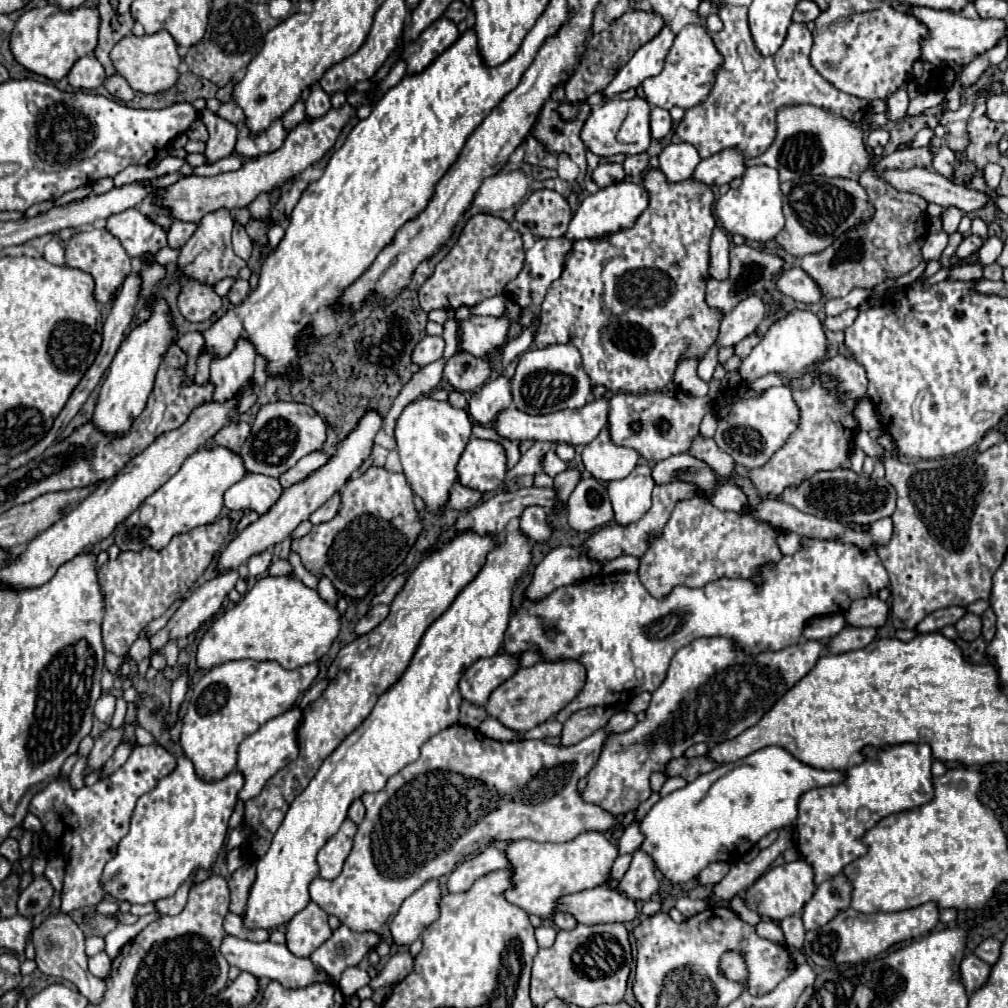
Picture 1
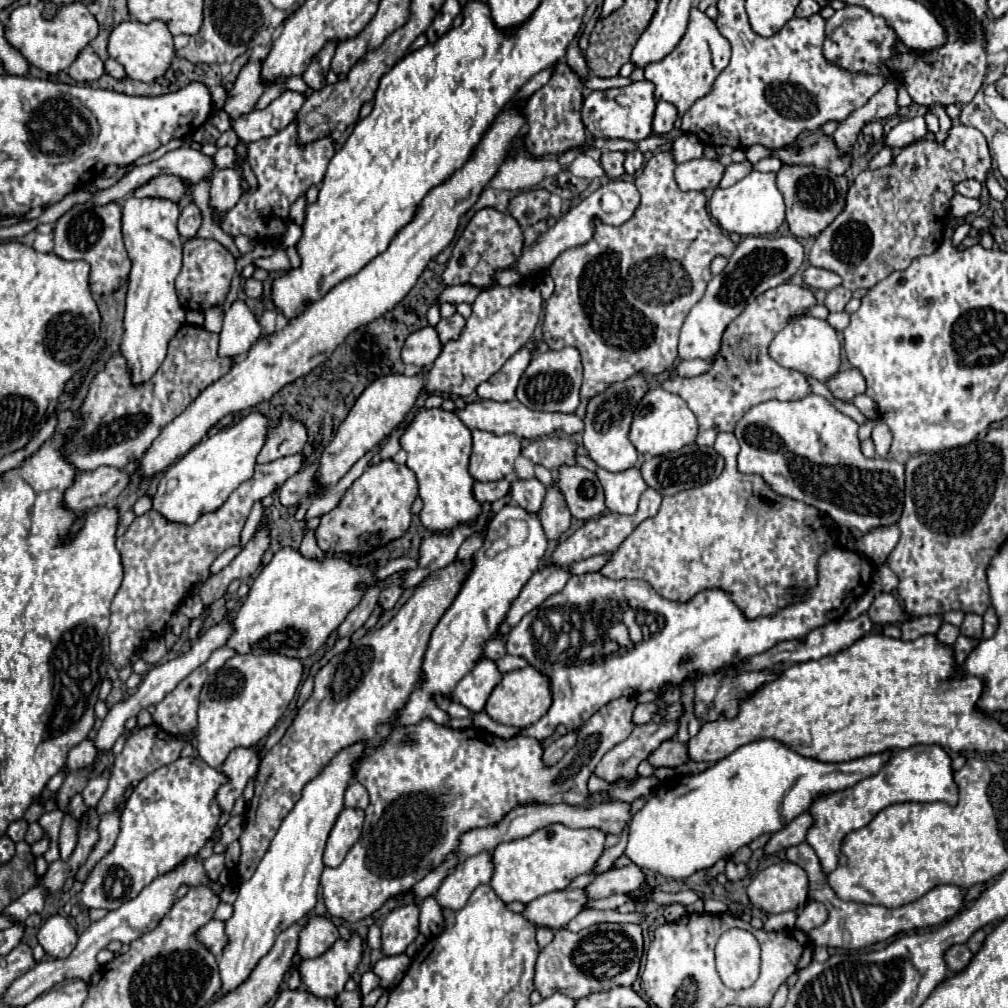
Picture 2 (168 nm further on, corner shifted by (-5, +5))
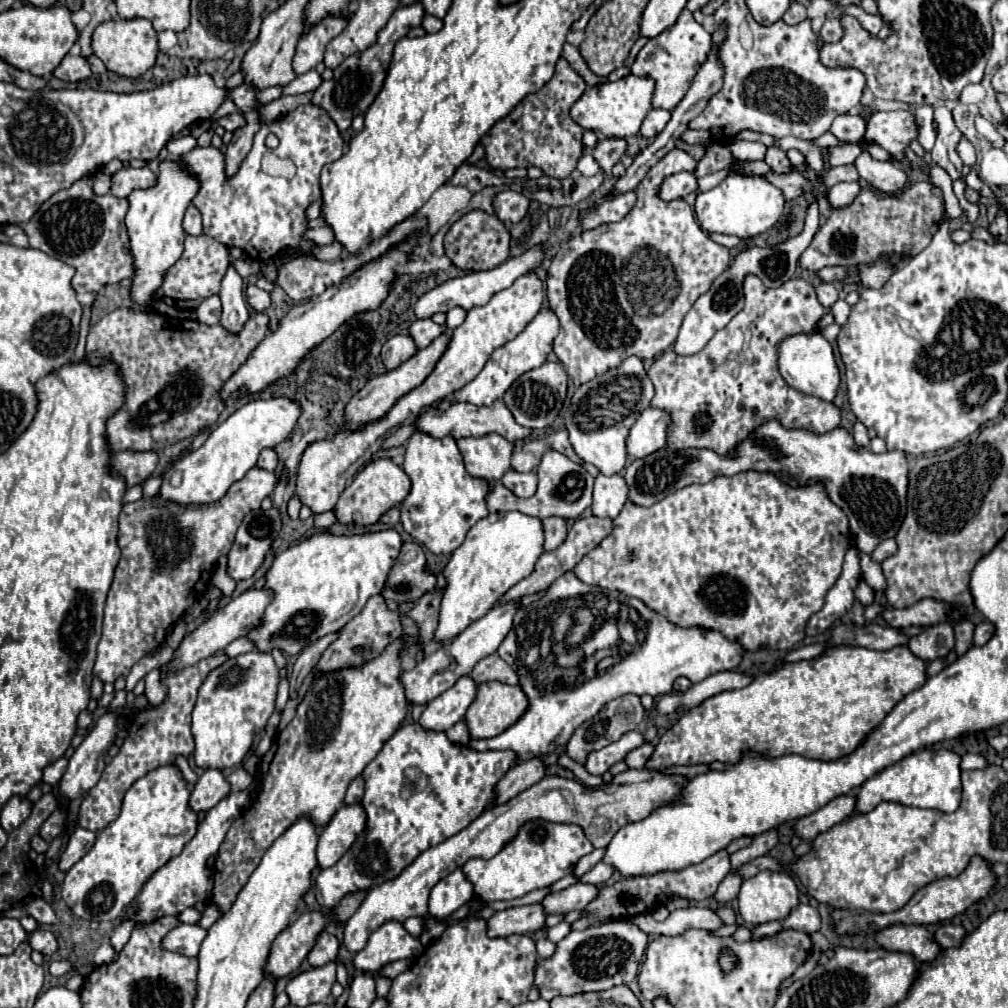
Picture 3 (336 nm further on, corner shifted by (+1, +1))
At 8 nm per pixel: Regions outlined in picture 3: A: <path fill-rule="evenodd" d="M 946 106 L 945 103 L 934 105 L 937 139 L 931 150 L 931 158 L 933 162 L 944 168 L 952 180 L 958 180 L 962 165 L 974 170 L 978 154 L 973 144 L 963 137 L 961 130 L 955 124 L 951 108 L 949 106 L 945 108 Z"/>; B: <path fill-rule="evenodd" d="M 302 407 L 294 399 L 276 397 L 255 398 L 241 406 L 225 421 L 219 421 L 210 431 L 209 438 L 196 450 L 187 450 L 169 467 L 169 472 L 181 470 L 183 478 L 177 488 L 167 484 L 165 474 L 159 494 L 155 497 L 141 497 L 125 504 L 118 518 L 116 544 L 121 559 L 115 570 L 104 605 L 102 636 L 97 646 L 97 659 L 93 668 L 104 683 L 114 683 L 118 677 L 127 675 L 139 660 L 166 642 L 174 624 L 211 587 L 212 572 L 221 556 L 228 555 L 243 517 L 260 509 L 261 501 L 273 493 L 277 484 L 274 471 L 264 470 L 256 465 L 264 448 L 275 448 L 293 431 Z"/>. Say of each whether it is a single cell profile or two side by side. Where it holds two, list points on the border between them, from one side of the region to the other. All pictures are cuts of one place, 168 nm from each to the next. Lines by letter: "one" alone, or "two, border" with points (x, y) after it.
A: two, border (963, 137), (955, 148), (963, 164)
B: two, border (256, 465), (236, 481), (219, 499), (209, 503), (182, 505), (159, 495)

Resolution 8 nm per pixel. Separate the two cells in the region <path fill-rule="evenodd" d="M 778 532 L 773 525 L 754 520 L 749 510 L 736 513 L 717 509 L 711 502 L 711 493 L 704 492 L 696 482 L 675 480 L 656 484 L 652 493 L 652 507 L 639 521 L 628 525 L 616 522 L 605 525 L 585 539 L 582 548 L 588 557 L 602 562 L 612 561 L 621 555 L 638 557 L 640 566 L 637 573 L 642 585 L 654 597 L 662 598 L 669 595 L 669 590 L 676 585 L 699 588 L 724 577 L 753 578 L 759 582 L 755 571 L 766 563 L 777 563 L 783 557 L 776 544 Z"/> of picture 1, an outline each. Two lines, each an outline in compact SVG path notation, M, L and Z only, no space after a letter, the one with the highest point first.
M675 480L666 484L656 484L652 493L652 507L644 514L639 521L633 521L628 525L613 522L613 524L601 527L585 539L582 548L586 550L588 557L597 561L612 561L621 555L632 555L633 557L642 557L648 552L652 539L660 537L664 526L668 523L672 511L680 501L692 499L694 497L705 497L711 500L711 493L704 492L696 482Z
M700 496L680 501L672 511L668 523L664 526L662 535L652 539L648 552L639 557L640 566L637 573L642 585L656 598L669 595L669 590L676 585L699 588L724 577L753 578L759 582L759 578L755 576L755 571L766 563L777 563L783 557L779 546L776 544L778 532L779 530L773 525L754 520L749 510L740 513L722 511L714 507L711 500Z

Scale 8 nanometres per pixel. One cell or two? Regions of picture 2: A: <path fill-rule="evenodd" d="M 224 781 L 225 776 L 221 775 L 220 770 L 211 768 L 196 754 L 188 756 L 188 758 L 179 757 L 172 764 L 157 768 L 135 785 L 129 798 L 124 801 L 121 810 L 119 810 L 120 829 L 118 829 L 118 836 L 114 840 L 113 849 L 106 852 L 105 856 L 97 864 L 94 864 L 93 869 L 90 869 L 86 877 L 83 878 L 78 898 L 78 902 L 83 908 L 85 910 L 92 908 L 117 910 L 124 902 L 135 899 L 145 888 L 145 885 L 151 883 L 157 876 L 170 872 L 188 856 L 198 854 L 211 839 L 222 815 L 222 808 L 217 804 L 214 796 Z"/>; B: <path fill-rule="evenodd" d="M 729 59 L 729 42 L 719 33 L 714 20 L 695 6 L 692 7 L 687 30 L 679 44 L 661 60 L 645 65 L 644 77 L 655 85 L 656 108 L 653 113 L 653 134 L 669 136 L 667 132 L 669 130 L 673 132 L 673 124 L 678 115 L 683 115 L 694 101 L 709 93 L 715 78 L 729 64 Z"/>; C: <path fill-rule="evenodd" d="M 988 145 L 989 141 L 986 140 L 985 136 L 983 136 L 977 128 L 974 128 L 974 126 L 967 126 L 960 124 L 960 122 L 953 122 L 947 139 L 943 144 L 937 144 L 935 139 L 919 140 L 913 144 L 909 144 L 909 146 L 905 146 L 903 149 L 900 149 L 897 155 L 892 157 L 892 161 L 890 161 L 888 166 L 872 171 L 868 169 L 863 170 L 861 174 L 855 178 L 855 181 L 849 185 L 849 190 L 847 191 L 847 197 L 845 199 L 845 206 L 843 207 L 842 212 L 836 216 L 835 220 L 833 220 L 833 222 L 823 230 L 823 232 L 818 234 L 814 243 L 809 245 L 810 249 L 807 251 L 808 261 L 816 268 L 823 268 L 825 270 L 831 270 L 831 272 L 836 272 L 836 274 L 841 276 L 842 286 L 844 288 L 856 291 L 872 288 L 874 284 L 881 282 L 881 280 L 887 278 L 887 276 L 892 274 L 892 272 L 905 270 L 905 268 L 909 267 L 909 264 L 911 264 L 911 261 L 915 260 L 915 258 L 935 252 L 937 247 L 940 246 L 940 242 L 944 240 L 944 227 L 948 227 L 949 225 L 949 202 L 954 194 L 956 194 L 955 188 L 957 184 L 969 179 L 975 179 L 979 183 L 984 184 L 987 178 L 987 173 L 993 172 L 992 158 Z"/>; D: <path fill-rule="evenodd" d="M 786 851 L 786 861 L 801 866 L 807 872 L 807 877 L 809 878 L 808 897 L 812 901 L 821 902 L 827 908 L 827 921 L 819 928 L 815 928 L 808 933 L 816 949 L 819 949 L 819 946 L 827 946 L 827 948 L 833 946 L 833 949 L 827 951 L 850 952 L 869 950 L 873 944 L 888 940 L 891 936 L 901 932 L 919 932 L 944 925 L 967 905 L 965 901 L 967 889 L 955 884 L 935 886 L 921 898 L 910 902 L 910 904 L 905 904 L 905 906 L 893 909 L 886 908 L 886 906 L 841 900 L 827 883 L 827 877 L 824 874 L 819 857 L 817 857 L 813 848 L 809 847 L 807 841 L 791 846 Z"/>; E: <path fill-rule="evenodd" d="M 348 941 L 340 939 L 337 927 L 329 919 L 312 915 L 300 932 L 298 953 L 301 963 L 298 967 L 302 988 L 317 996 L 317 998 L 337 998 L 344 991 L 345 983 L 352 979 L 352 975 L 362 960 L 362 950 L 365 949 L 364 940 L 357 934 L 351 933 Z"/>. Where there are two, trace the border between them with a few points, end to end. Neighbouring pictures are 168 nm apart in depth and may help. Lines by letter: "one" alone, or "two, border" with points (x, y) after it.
A: one
B: two, border (656, 101), (668, 101), (677, 110), (678, 114)
C: one
D: one
E: two, border (339, 939), (317, 957), (301, 961)

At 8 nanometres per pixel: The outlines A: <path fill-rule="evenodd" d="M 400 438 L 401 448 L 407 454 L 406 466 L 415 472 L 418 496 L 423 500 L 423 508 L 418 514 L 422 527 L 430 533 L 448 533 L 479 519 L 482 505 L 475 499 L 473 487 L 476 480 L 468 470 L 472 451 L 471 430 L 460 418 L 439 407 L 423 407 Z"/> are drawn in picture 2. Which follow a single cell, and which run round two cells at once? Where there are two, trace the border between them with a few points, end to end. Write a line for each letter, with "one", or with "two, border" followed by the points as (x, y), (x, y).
A: one

